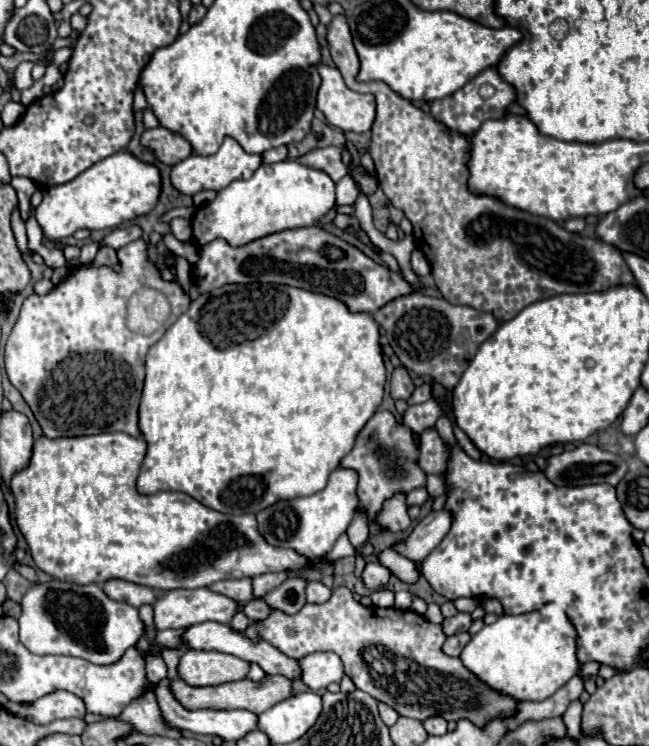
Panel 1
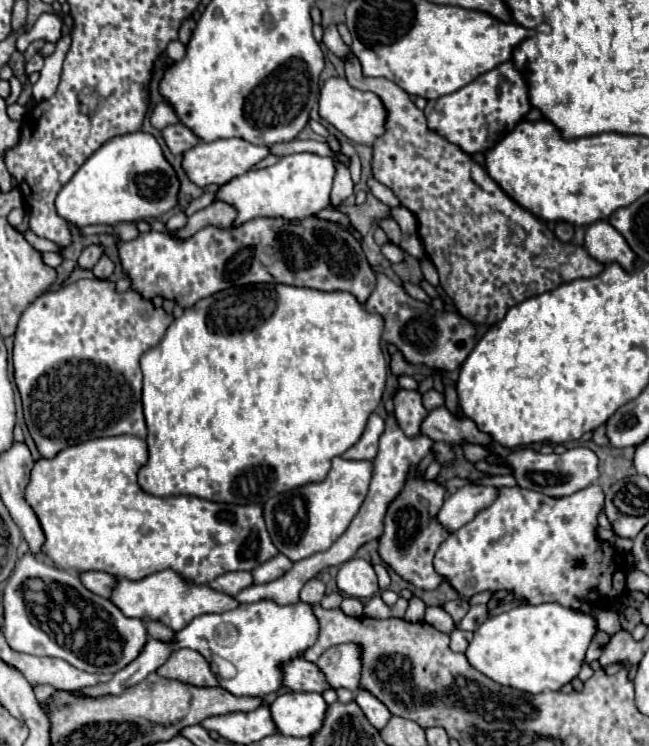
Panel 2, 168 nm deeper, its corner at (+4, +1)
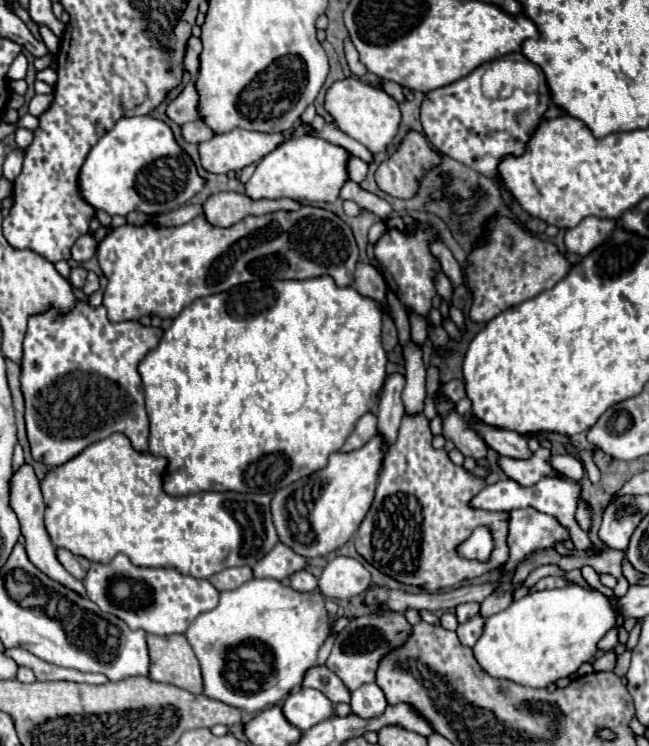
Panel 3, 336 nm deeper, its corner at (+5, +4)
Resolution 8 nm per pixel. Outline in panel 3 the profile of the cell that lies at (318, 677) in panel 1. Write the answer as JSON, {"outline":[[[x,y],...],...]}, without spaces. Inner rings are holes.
{"outline":[[[383,612],[383,614],[365,614],[361,618],[353,618],[335,638],[333,650],[325,662],[329,670],[333,670],[343,684],[353,692],[367,682],[375,682],[375,672],[379,662],[391,650],[403,646],[411,636],[411,624],[405,620],[403,614]]]}

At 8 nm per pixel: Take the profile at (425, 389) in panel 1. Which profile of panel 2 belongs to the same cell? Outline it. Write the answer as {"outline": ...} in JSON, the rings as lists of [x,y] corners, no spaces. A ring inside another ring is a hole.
{"outline":[[[430,389],[430,391],[426,391],[426,393],[422,395],[422,403],[424,403],[424,407],[426,407],[426,409],[434,409],[434,407],[444,405],[444,397],[440,397],[440,393],[438,393],[438,391]]]}

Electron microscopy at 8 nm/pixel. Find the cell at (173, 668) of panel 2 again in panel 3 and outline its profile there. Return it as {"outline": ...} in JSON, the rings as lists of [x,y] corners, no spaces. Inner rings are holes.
{"outline":[[[147,634],[149,646],[149,678],[161,684],[173,684],[191,694],[203,692],[199,662],[185,638],[185,634],[155,636]]]}

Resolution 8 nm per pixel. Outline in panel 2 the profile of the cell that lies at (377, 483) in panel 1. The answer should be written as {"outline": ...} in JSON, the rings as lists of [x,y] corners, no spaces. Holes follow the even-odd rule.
{"outline":[[[372,413],[360,441],[352,445],[342,457],[354,461],[372,461],[378,453],[378,443],[380,443],[380,435],[384,433],[384,427],[386,427],[384,419],[378,413]]]}

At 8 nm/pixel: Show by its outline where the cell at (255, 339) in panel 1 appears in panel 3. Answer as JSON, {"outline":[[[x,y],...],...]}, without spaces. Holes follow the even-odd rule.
{"outline":[[[319,276],[309,280],[251,282],[191,302],[165,330],[159,346],[151,350],[139,364],[139,374],[145,388],[145,406],[151,422],[149,452],[153,456],[163,456],[169,460],[165,472],[165,492],[171,496],[197,494],[205,490],[275,494],[283,486],[289,486],[291,482],[327,466],[329,454],[341,450],[355,422],[363,414],[367,414],[379,400],[379,392],[387,376],[387,353],[383,350],[381,340],[382,325],[382,312],[379,306],[375,306],[375,300],[361,296],[353,286],[339,288],[331,276]]]}

